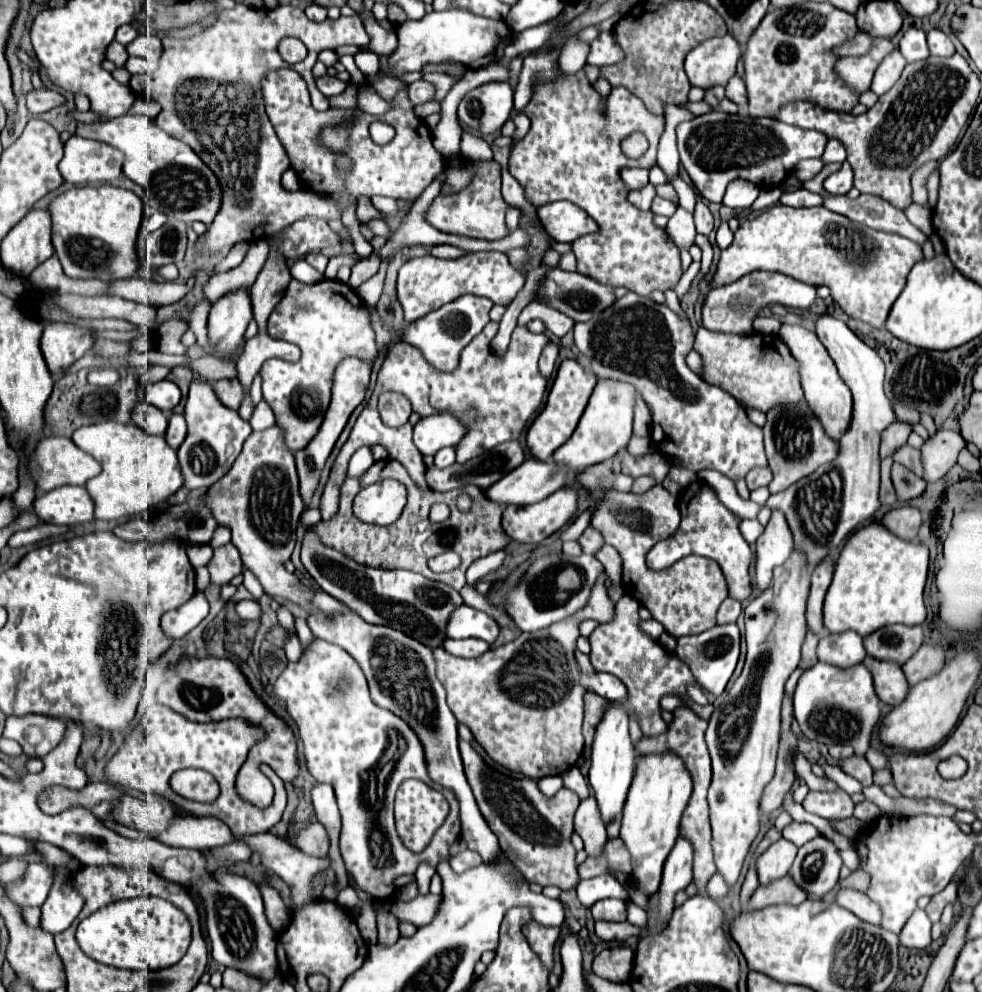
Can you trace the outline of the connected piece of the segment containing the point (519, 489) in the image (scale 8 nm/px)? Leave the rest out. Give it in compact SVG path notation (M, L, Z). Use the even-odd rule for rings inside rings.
M528 458L512 470L510 474L502 476L494 486L484 490L484 496L490 502L498 504L516 504L526 506L544 500L552 492L560 490L564 486L566 470L558 466L554 460L540 462L536 458Z

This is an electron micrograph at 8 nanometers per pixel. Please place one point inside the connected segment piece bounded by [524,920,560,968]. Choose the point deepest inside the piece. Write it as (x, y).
(542, 939)

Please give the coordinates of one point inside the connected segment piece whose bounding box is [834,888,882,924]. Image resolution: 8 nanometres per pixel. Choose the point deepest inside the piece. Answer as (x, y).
(858, 903)

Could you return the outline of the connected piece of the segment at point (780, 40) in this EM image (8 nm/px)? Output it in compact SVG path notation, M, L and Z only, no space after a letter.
M804 2L802 8L788 6L788 8L776 8L768 12L760 22L760 26L754 30L754 34L750 36L744 52L744 66L746 66L744 80L748 86L750 116L776 118L778 110L784 104L790 104L796 100L808 100L826 110L850 112L858 104L860 94L852 86L838 82L838 74L834 74L834 62L838 60L838 56L832 52L832 48L854 38L856 32L858 32L856 18L844 10L834 8L830 2Z

